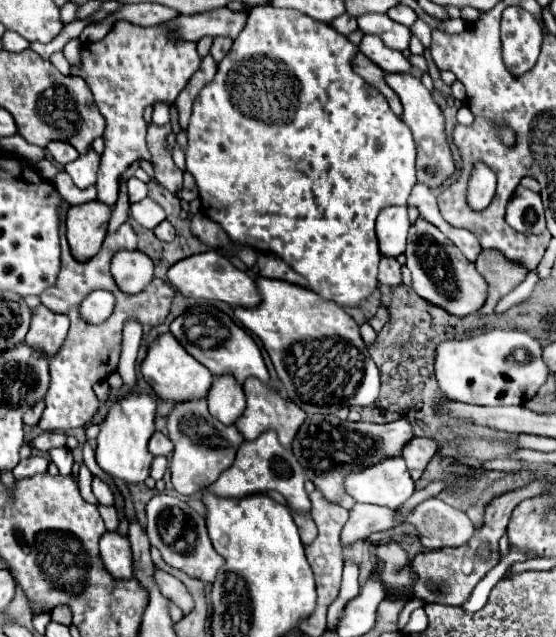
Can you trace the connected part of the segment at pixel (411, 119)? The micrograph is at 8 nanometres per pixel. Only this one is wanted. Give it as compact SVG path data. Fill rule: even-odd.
M388 74L386 82L400 96L402 106L404 106L402 120L414 134L414 142L416 142L416 150L418 150L416 178L418 178L420 184L424 184L428 188L436 188L436 186L440 186L444 180L448 180L456 172L456 164L454 164L454 158L452 158L450 142L446 138L444 114L442 114L440 106L436 104L432 92L414 74Z

